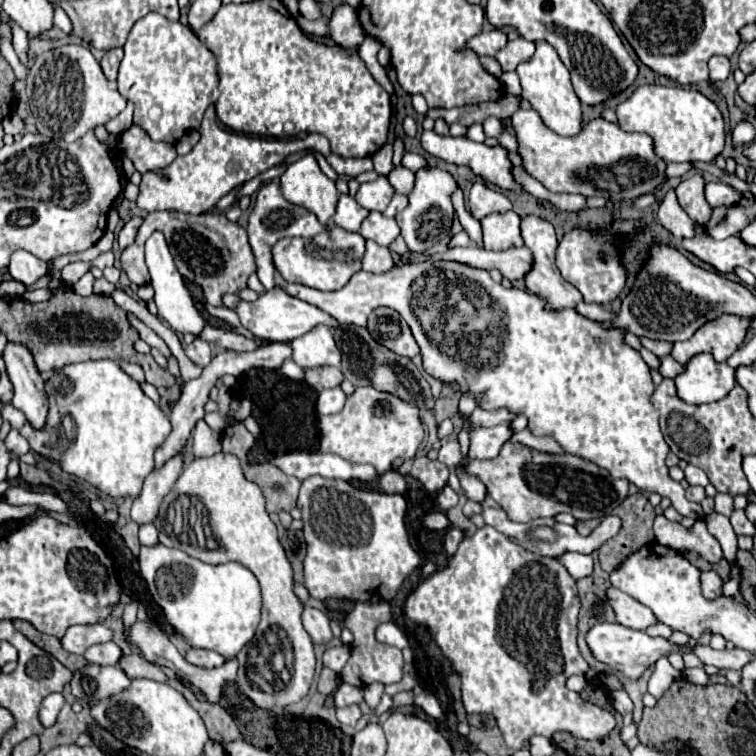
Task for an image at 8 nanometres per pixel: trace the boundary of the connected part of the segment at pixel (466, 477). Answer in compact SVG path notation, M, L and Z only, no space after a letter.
M456 470L456 474L458 474L458 478L460 478L460 484L462 484L462 490L464 490L464 494L466 494L466 498L470 498L472 502L484 502L484 498L486 498L486 486L478 480L478 478L472 478L470 474L464 474L464 472L460 472L460 470Z

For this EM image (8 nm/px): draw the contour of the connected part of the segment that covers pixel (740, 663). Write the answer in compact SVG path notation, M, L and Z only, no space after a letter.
M682 646L680 650L686 652L694 652L704 664L712 664L716 668L726 668L726 670L742 670L748 662L752 662L754 654L748 650L740 650L740 648L724 648L724 650L714 650L710 646Z

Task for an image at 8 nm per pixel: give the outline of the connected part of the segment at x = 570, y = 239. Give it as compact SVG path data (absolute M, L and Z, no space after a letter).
M616 220L614 226L606 232L588 232L588 230L572 230L568 232L562 242L558 244L556 252L556 266L562 274L562 278L580 290L584 296L584 302L596 302L596 304L608 304L614 300L626 282L626 272L618 262L618 254L614 250L612 240L620 234L634 234L636 226L634 222L622 222Z

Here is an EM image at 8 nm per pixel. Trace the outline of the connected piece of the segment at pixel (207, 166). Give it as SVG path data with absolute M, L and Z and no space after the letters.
M214 106L206 110L200 126L200 134L202 138L192 148L190 154L178 156L170 166L142 174L140 194L136 200L138 208L146 212L176 210L186 214L202 214L212 210L216 202L224 194L228 194L234 186L244 184L254 176L258 176L260 172L284 162L290 154L304 152L308 148L314 148L322 156L330 154L330 144L320 134L310 134L306 140L272 140L272 138L258 138L258 136L246 136L246 134L224 130L218 124Z

